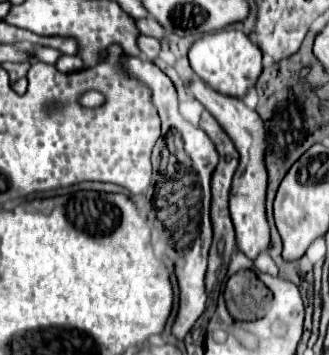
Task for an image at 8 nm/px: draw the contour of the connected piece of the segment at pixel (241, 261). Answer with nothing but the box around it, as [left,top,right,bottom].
[228,250,256,276]

